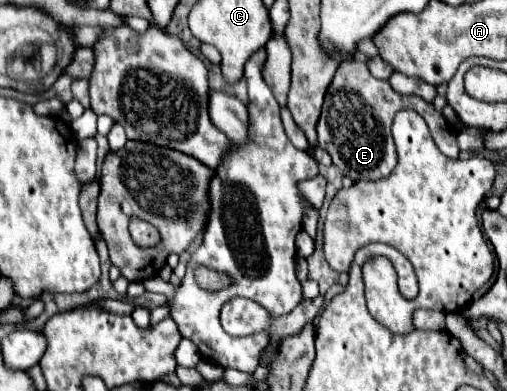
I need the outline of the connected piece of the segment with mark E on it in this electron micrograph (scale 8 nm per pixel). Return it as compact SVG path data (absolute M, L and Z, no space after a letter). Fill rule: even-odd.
M359 61L341 63L341 67L335 71L335 77L325 93L323 111L317 123L319 147L323 147L331 155L333 165L345 177L351 177L353 181L383 179L393 171L397 163L395 143L391 137L391 123L395 113L401 109L425 113L425 123L429 125L433 141L441 149L441 153L447 155L449 159L459 157L457 135L453 127L445 121L445 117L433 107L433 103L427 103L415 95L399 95L389 87L387 81L375 79L369 73L367 65Z

